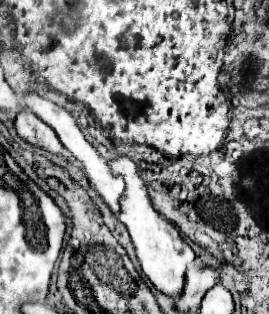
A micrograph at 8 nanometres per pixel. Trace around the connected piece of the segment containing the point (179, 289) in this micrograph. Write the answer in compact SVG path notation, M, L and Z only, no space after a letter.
M122 156L114 162L110 162L112 166L112 172L118 172L124 176L126 180L126 194L124 194L124 202L122 202L122 210L118 214L118 220L128 228L130 232L130 238L134 242L134 248L136 248L136 256L140 260L140 266L144 270L144 274L148 276L148 280L154 284L156 290L172 296L172 298L178 298L182 292L184 292L184 284L186 284L186 268L188 264L194 260L194 250L190 248L190 244L180 236L180 230L170 222L166 220L162 214L158 214L154 208L152 208L152 202L146 194L146 188L144 188L144 182L138 174L138 168L136 164Z

